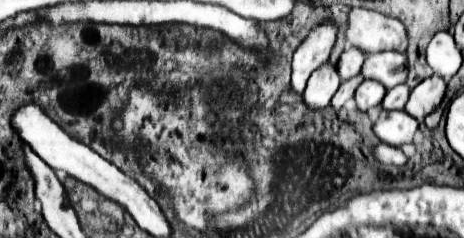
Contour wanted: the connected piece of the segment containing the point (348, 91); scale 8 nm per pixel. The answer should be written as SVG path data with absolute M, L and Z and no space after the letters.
M357 75L357 77L353 77L353 79L349 79L349 81L345 81L345 83L341 83L341 87L339 87L339 91L337 91L337 95L333 97L333 101L331 101L331 105L333 105L333 109L341 109L353 95L355 95L355 89L361 85L361 81L363 81L363 77L361 75Z

